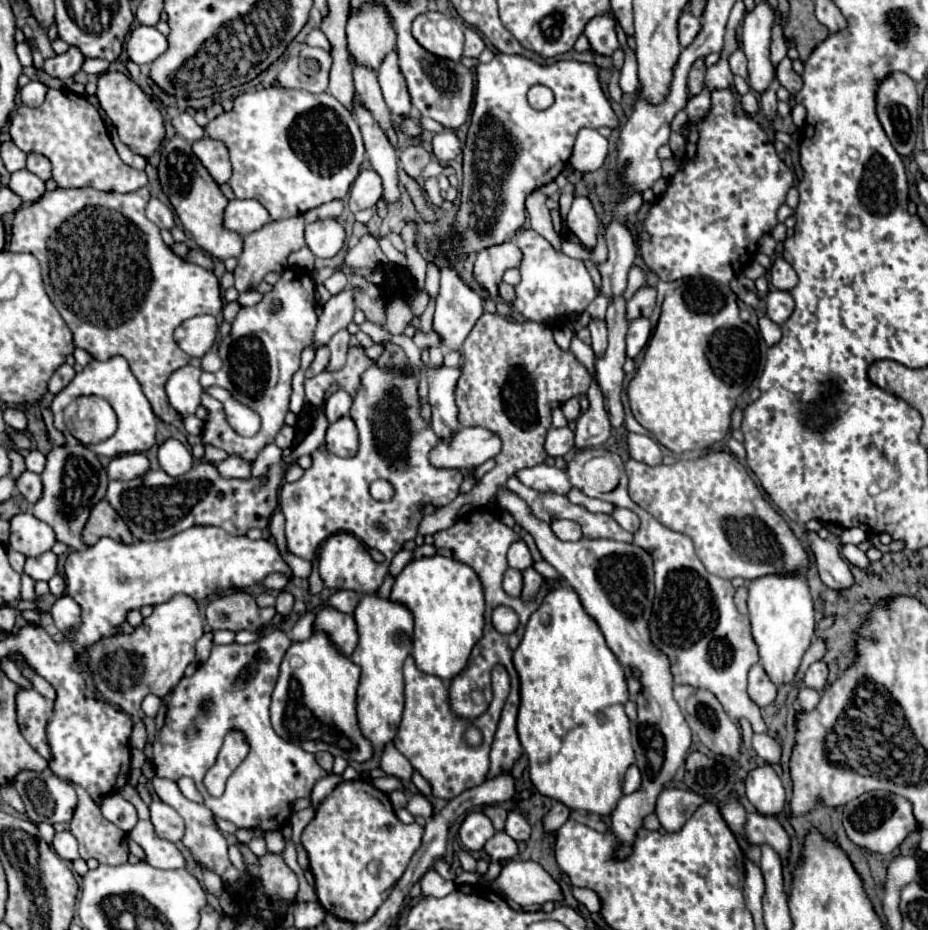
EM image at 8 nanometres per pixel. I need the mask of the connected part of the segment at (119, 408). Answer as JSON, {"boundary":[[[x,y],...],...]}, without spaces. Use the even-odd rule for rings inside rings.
{"boundary":[[[111,357],[107,361],[99,361],[93,359],[81,373],[77,373],[73,377],[73,381],[55,395],[53,403],[51,403],[51,411],[55,417],[55,427],[67,437],[67,441],[73,445],[77,443],[65,429],[63,423],[63,409],[75,401],[79,395],[99,395],[103,399],[107,399],[111,403],[111,407],[115,409],[117,417],[119,417],[119,429],[113,437],[109,437],[105,443],[97,443],[97,445],[89,445],[91,451],[95,451],[97,455],[105,455],[105,457],[115,457],[121,453],[143,453],[147,451],[153,443],[155,443],[155,431],[157,431],[157,417],[151,409],[151,403],[147,401],[147,397],[141,391],[139,381],[133,377],[127,361],[123,357]]]}

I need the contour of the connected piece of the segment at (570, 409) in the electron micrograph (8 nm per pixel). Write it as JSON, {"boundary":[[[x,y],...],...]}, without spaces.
{"boundary":[[[571,397],[561,409],[563,409],[563,415],[565,415],[565,419],[567,419],[569,423],[575,421],[577,415],[579,415],[579,397]]]}

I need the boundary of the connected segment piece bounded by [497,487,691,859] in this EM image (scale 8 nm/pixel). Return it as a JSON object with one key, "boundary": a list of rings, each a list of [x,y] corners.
{"boundary":[[[501,489],[497,493],[499,505],[515,517],[515,521],[533,535],[543,559],[551,563],[561,577],[577,591],[585,611],[597,621],[601,627],[609,649],[615,653],[623,667],[635,669],[639,673],[639,683],[643,685],[635,703],[637,703],[637,721],[631,723],[633,749],[637,755],[637,767],[641,769],[643,783],[641,789],[623,795],[617,801],[617,807],[611,813],[611,831],[617,835],[621,849],[619,857],[623,859],[631,851],[631,843],[635,839],[637,829],[645,815],[653,813],[655,799],[661,789],[673,779],[677,767],[685,761],[691,745],[691,731],[673,699],[673,675],[669,667],[669,657],[653,647],[649,639],[649,619],[653,609],[653,557],[637,547],[635,543],[621,543],[615,539],[579,539],[575,543],[567,543],[553,535],[551,527],[545,521],[535,519],[529,513],[525,501],[521,501],[509,489]]]}

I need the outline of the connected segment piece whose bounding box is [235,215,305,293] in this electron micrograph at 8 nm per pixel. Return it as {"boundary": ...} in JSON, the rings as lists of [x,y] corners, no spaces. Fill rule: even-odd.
{"boundary":[[[297,215],[297,217],[291,217],[291,219],[281,219],[281,221],[267,223],[263,229],[245,235],[243,237],[243,251],[239,255],[239,265],[235,269],[235,289],[239,293],[255,289],[269,271],[281,273],[283,269],[287,269],[289,253],[297,251],[305,245],[303,229],[305,229],[303,215]]]}

